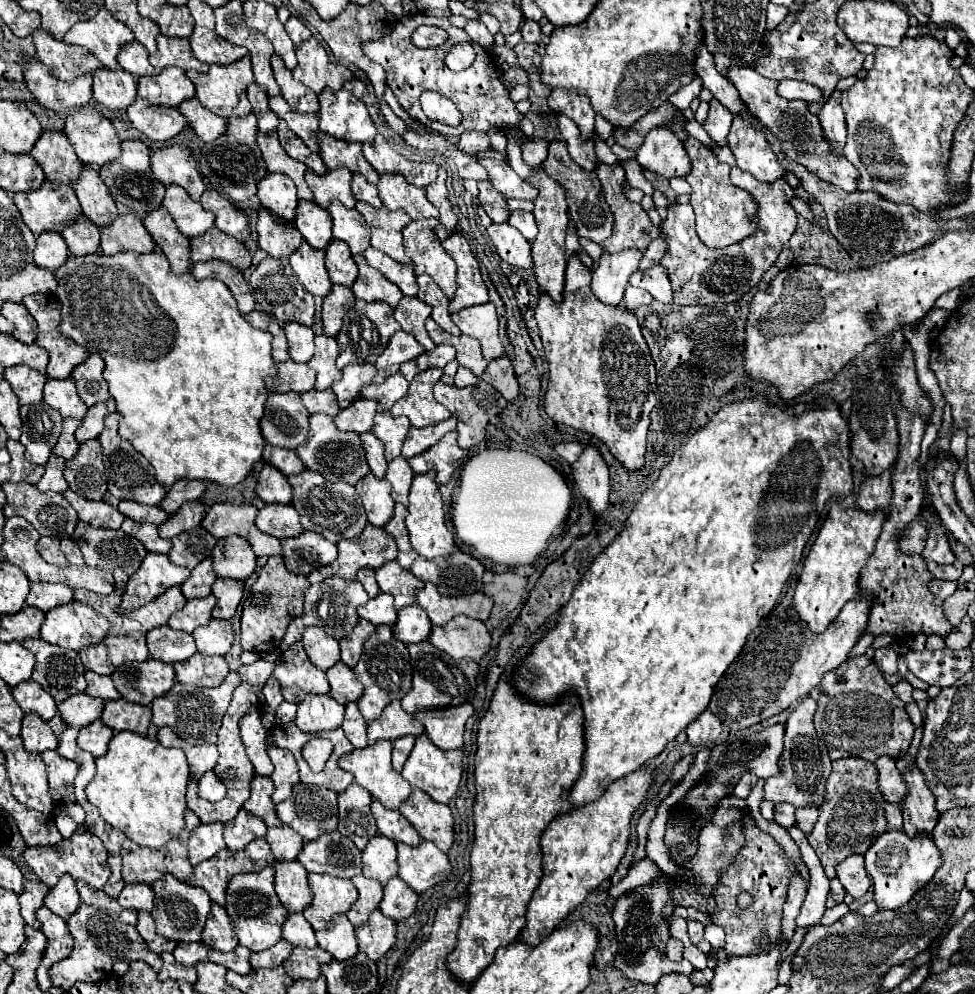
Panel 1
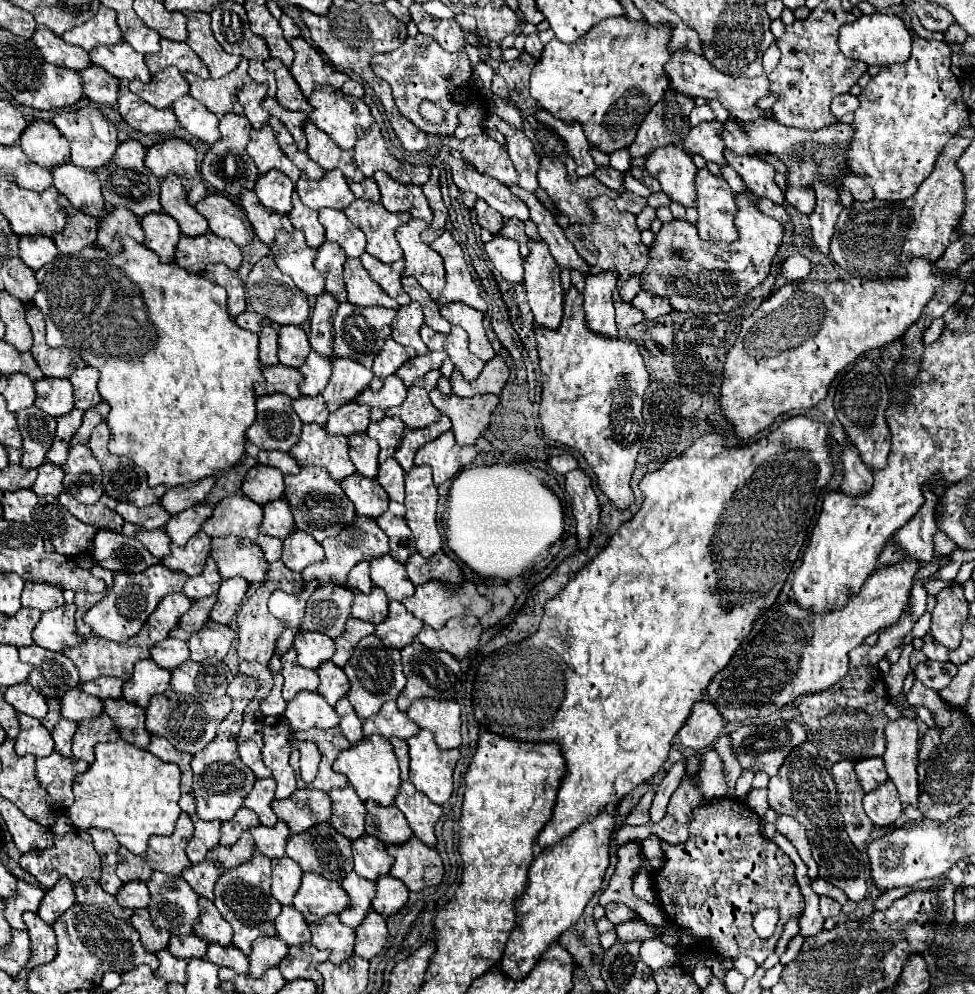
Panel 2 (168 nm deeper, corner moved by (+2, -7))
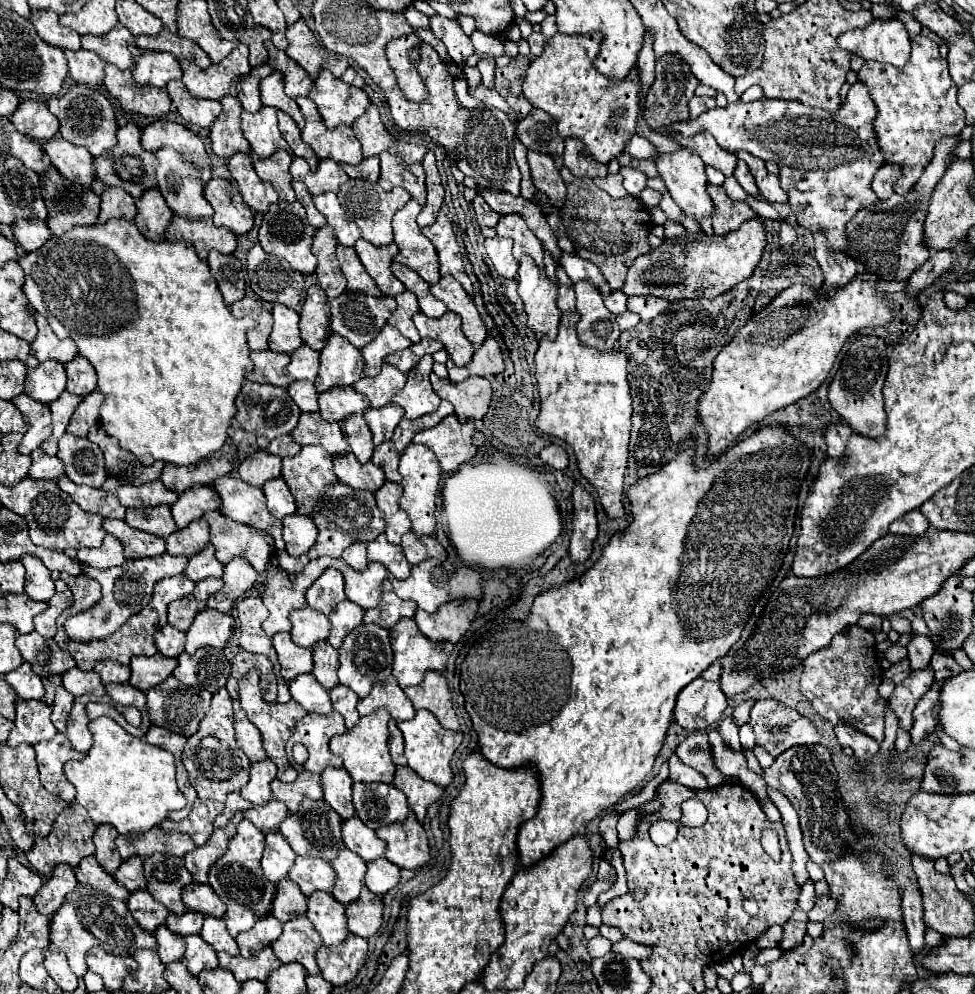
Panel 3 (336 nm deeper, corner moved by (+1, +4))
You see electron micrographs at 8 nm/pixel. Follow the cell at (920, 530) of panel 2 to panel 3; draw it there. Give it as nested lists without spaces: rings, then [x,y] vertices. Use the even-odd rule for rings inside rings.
[[[914,509],[912,513],[896,519],[892,525],[890,525],[890,533],[892,535],[914,535],[914,537],[922,537],[926,531],[928,531],[928,519],[918,511]]]

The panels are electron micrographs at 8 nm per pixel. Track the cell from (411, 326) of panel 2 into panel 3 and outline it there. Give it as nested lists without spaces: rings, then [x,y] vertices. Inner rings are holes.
[[[404,291],[404,293],[396,295],[396,303],[398,303],[398,307],[396,307],[396,311],[392,313],[392,317],[388,319],[388,323],[394,325],[394,327],[396,327],[404,337],[408,337],[412,343],[418,343],[418,341],[420,341],[420,335],[418,335],[416,327],[412,325],[414,313],[420,311],[418,301],[416,301],[416,295]]]

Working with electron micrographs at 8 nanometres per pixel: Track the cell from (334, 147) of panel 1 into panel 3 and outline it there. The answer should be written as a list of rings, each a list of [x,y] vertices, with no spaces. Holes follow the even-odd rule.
[[[298,97],[296,103],[306,119],[306,127],[302,131],[302,141],[308,143],[320,159],[334,159],[338,163],[358,165],[362,161],[360,141],[356,141],[352,127],[340,125],[338,129],[328,129],[322,123],[322,117],[316,105],[308,97]]]

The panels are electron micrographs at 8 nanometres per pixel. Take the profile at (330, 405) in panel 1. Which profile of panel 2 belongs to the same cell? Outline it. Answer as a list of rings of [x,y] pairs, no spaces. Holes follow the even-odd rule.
[[[299,396],[293,400],[293,410],[299,414],[303,424],[317,422],[325,426],[327,416],[329,416],[329,410],[325,408],[321,396]]]

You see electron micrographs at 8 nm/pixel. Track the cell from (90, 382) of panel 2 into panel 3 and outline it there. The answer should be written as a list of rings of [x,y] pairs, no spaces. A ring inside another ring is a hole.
[[[76,355],[70,363],[64,365],[68,373],[68,393],[86,397],[96,389],[96,371],[92,369],[92,363],[88,363],[84,357]]]

